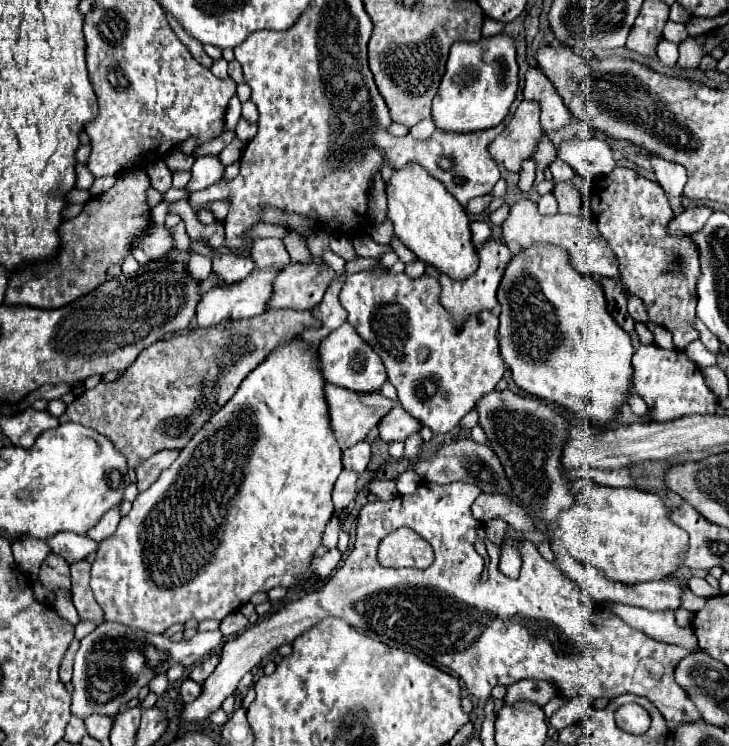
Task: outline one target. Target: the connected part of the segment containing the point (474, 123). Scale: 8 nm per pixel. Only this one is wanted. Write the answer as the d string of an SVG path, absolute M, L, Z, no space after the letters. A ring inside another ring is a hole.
M502 32L478 42L454 42L450 48L446 74L432 100L432 118L442 132L468 134L488 130L504 122L516 100L518 64L514 40Z

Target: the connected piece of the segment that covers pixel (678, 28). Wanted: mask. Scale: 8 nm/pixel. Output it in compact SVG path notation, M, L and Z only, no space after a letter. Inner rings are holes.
M670 22L670 42L680 44L682 40L686 40L686 36L688 36L686 24L680 24L680 22Z

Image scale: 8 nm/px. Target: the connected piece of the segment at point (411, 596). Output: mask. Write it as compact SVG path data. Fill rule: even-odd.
M424 480L424 482L418 486L418 490L416 490L414 494L410 494L410 496L396 496L396 498L390 500L390 502L368 502L368 504L360 510L360 514L358 514L358 526L356 526L356 542L354 542L354 548L352 548L352 552L344 558L342 566L330 576L330 580L326 582L326 586L320 588L320 590L316 590L316 592L308 592L304 598L300 598L300 600L296 600L296 602L292 602L292 604L280 608L280 612L276 612L276 614L268 614L268 616L264 616L258 624L246 628L246 630L244 630L242 634L238 634L234 640L226 642L224 648L222 648L222 654L220 654L220 664L218 664L216 670L206 678L202 694L200 694L194 702L188 702L188 704L184 706L184 710L182 710L182 714L180 714L180 722L182 722L182 724L190 724L190 722L204 722L204 720L208 720L216 710L220 710L222 702L224 702L228 696L232 696L232 694L236 692L238 682L240 682L240 678L242 678L246 672L250 672L260 660L264 660L268 654L272 654L274 650L278 650L282 644L292 644L300 634L308 632L312 626L316 626L320 620L324 620L324 618L328 618L328 616L342 618L342 620L346 620L350 626L354 626L354 628L358 628L358 630L372 630L372 632L376 632L376 634L380 634L380 636L386 636L386 638L396 640L398 644L406 644L406 646L410 646L410 648L416 648L416 650L420 650L420 652L432 656L440 666L450 668L456 676L460 676L460 678L464 680L464 684L466 684L470 696L472 696L476 702L486 702L486 700L490 698L492 688L498 686L498 684L510 686L514 680L522 680L522 678L540 678L540 680L548 680L548 682L552 682L552 684L560 690L560 696L564 696L564 698L568 698L568 700L574 698L574 696L584 695L594 696L594 698L616 698L616 696L622 696L622 694L628 694L628 692L630 692L630 694L636 694L636 696L646 696L646 698L648 698L648 700L650 700L650 702L662 712L662 716L666 718L670 730L674 730L674 726L678 726L678 722L698 720L700 714L694 710L694 706L690 706L690 698L684 696L684 690L682 690L682 688L676 684L676 680L674 680L674 668L676 668L676 664L680 662L682 656L690 654L690 650L682 650L680 646L666 644L666 642L658 642L658 640L650 638L648 634L644 634L644 632L640 632L640 630L634 630L634 628L630 628L628 624L622 624L620 618L614 616L612 612L608 612L608 610L600 610L590 598L586 598L586 594L578 588L576 582L570 582L570 578L566 578L566 576L564 576L564 574L562 574L552 562L544 560L544 558L540 556L540 552L536 550L536 546L530 541L524 541L518 546L518 550L520 550L520 555L522 556L520 576L518 576L516 580L504 576L504 574L500 572L500 568L498 568L498 556L500 556L498 546L492 544L492 542L488 540L488 536L486 536L486 532L484 532L484 524L478 522L478 520L474 520L474 518L472 518L472 512L470 512L470 506L472 506L472 502L474 502L478 496L480 496L478 486L472 486L472 484L466 484L466 482L452 482L452 484L444 484L444 486L440 486L440 484L432 484L432 482L426 482L426 480ZM400 526L408 526L408 528L416 530L424 540L430 542L430 546L434 548L434 564L432 564L432 566L428 566L426 570L412 570L412 568L384 568L384 566L378 562L376 554L378 554L378 544L380 544L380 540L382 540L386 534L390 534L390 532L394 532L396 528L400 528ZM478 538L486 542L488 556L490 556L490 570L488 570L490 576L488 576L488 580L482 582L480 586L476 586L476 570L474 570L474 556L476 556L474 542L476 542Z

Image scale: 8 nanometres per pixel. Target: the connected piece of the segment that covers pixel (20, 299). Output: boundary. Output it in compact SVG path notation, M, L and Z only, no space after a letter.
M144 170L122 172L114 188L94 196L88 204L84 204L84 210L76 218L60 224L60 248L54 258L46 262L26 262L10 272L4 302L28 304L34 308L58 308L100 286L106 280L106 268L110 264L118 264L130 254L132 242L150 222L150 206L146 202L148 186L150 180Z

